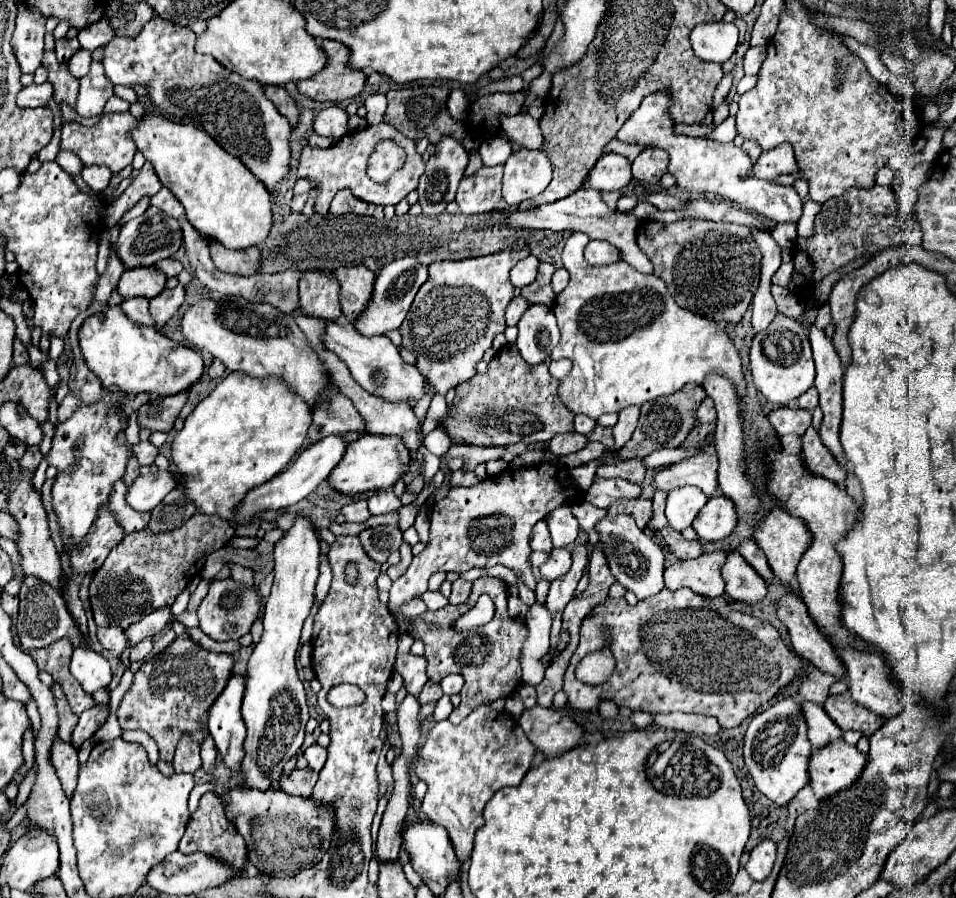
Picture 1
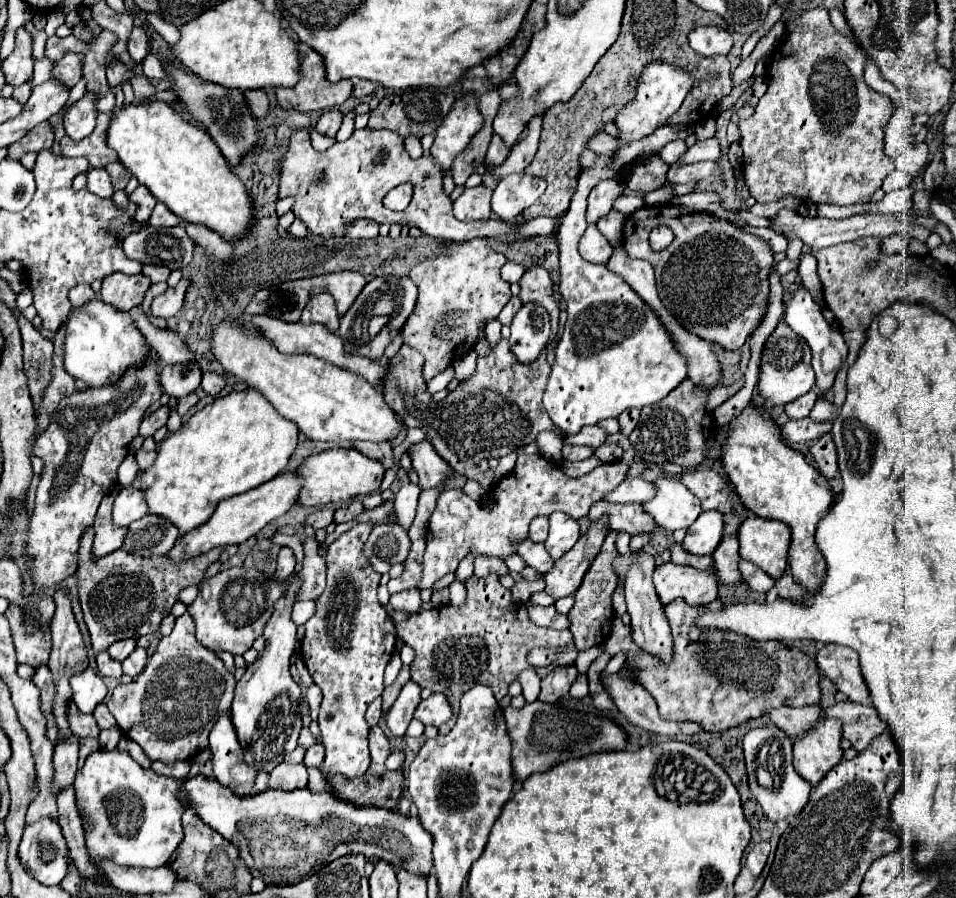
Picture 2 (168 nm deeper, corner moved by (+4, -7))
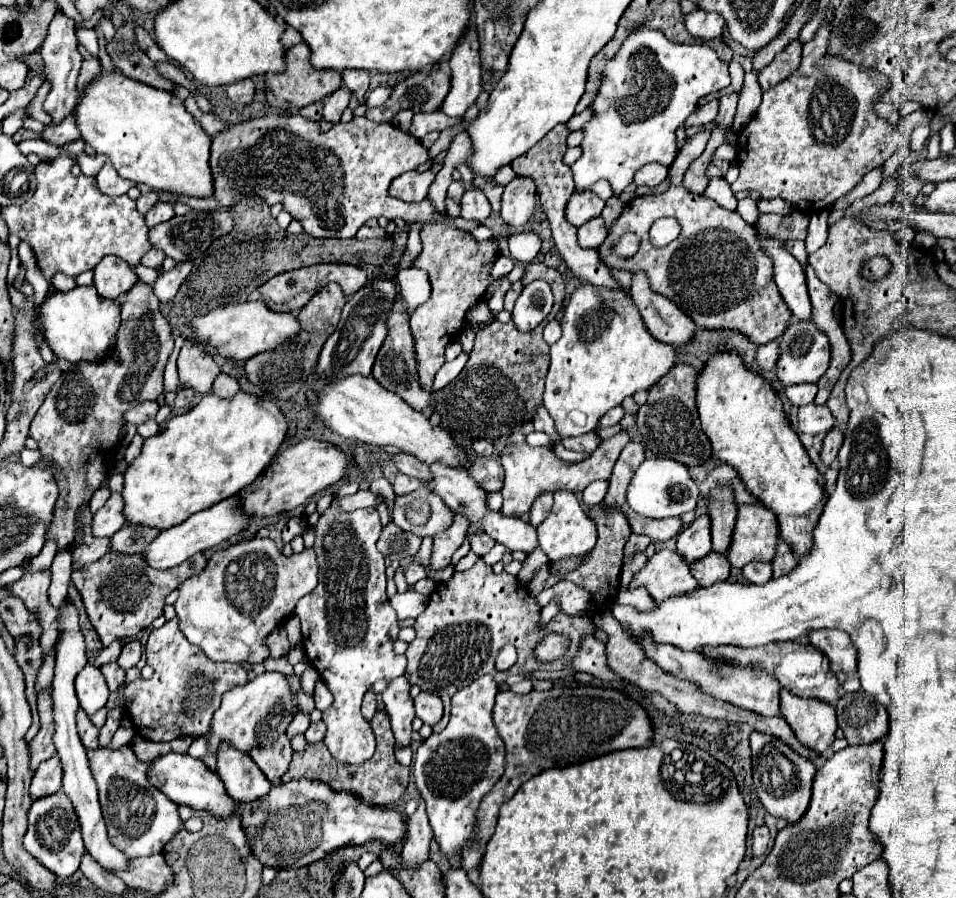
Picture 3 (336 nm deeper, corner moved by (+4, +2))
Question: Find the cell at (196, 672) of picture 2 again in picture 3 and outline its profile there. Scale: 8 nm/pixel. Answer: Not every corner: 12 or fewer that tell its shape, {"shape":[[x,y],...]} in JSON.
{"shape":[[176,617],[150,633],[152,679],[126,683],[148,741],[206,735],[248,681],[204,657]]}

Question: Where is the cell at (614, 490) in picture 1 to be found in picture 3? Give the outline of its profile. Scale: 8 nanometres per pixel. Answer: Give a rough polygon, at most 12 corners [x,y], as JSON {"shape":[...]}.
{"shape":[[624,513],[632,533],[642,533],[654,541],[668,541],[682,523],[676,517],[650,519]]}

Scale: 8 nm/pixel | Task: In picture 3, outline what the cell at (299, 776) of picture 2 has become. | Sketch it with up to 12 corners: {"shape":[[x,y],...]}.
{"shape":[[286,735],[248,755],[270,783],[278,783],[292,763]]}

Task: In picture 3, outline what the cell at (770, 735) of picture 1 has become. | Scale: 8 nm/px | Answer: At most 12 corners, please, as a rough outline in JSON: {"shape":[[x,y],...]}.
{"shape":[[752,731],[756,793],[774,817],[808,809],[816,767]]}

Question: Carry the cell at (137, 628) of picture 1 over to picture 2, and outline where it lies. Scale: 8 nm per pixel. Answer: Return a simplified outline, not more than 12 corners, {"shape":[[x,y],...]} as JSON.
{"shape":[[136,638],[114,642],[108,648],[112,660],[122,662],[136,648]]}

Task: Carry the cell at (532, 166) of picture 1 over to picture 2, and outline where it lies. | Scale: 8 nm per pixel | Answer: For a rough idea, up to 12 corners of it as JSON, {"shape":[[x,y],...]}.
{"shape":[[524,172],[498,182],[492,212],[508,222],[532,206],[542,178]]}

